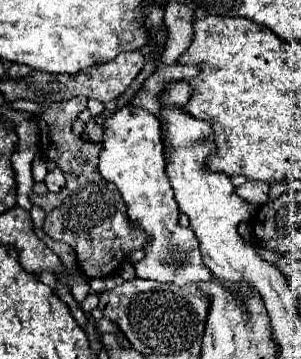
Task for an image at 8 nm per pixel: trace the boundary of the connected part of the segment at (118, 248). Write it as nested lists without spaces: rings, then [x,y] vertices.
[[[76,97],[71,101],[44,101],[41,115],[37,115],[41,143],[47,157],[57,161],[57,167],[67,175],[67,185],[59,193],[33,195],[33,205],[39,205],[45,211],[43,231],[57,241],[67,243],[77,253],[77,265],[83,275],[89,279],[107,277],[115,273],[125,261],[129,251],[141,249],[149,237],[145,233],[135,233],[131,221],[127,219],[127,205],[121,193],[109,185],[97,171],[101,143],[91,143],[83,137],[73,135],[71,125],[81,111],[87,109],[88,99]]]

